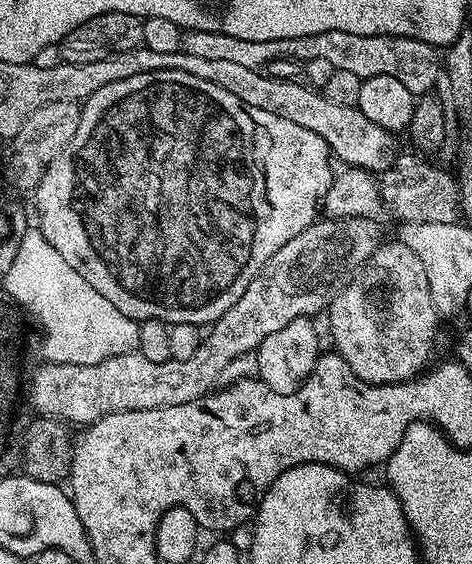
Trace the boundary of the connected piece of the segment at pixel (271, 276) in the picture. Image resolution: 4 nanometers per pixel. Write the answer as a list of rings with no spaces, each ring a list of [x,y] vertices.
[[[336,216],[333,218],[318,218],[309,224],[292,242],[284,242],[272,258],[248,282],[248,290],[240,294],[240,298],[230,307],[220,319],[214,321],[210,332],[205,333],[199,348],[188,361],[169,360],[168,362],[148,362],[138,351],[120,354],[108,358],[99,364],[52,364],[42,362],[33,369],[28,385],[28,404],[39,417],[47,420],[65,422],[73,426],[89,426],[100,418],[113,412],[135,412],[136,410],[152,410],[153,408],[167,408],[180,406],[184,402],[192,402],[196,398],[205,396],[221,381],[222,373],[231,367],[237,356],[245,352],[253,353],[268,338],[283,326],[288,326],[301,316],[317,317],[317,312],[325,313],[335,296],[350,283],[352,277],[365,264],[367,258],[374,253],[380,243],[378,237],[378,220],[368,218],[348,218]]]

